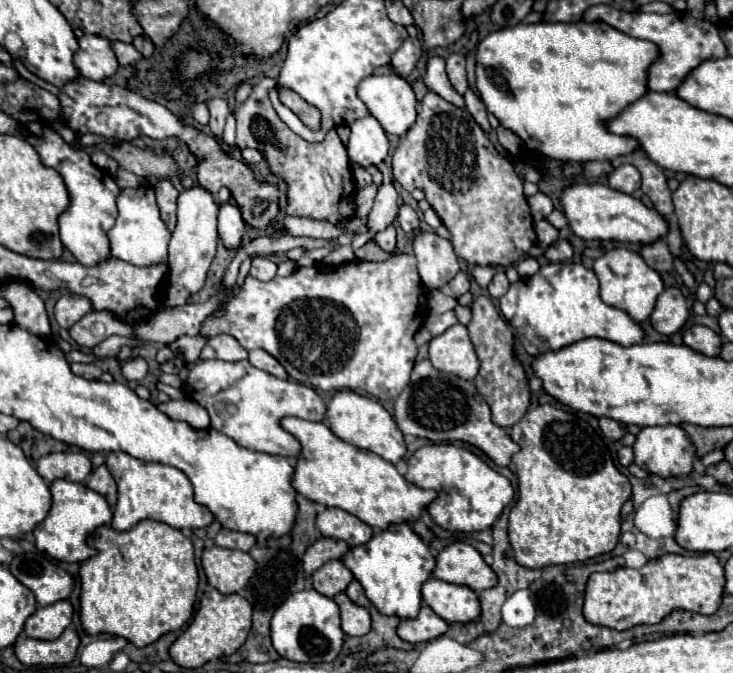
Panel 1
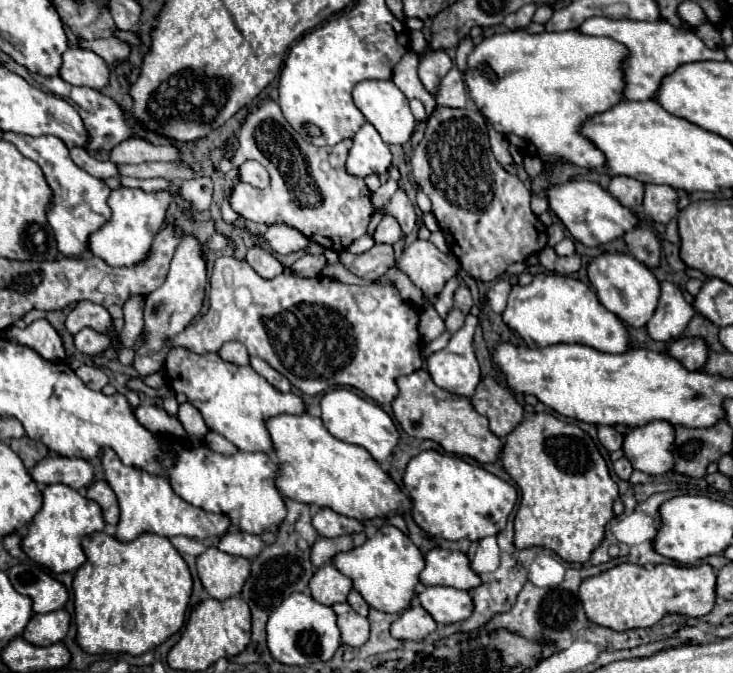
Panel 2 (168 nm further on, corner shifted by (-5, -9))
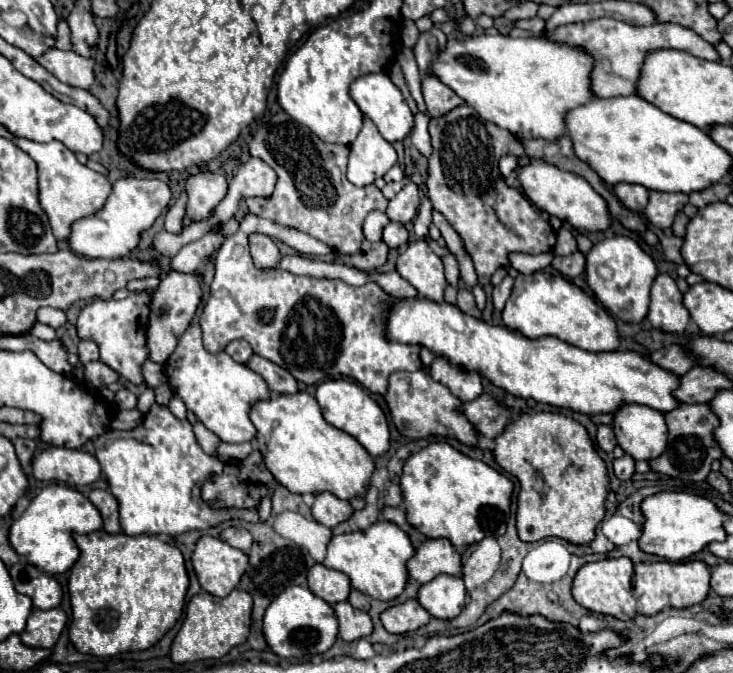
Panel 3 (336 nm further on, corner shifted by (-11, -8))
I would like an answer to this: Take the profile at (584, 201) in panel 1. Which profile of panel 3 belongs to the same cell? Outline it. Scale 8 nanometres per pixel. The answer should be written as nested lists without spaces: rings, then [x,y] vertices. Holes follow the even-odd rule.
[[[530,160],[530,164],[520,170],[520,182],[528,200],[532,200],[538,208],[546,210],[548,214],[568,222],[576,230],[604,232],[612,222],[606,200],[582,176],[564,172],[552,164],[544,164],[544,160]]]

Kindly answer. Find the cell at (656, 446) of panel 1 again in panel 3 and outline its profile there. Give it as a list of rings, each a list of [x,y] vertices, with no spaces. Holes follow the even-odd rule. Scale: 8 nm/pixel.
[[[622,406],[614,414],[612,428],[616,432],[618,446],[634,460],[648,462],[658,458],[668,442],[668,426],[664,414],[648,406]]]

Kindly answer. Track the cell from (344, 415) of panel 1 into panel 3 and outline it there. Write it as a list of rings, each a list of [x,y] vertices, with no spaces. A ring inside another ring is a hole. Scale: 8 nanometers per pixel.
[[[328,380],[318,384],[316,388],[316,400],[322,408],[324,420],[328,424],[332,424],[334,428],[354,436],[366,450],[370,456],[382,456],[388,452],[390,448],[390,426],[386,420],[384,410],[378,406],[378,402],[374,398],[370,398],[370,394],[356,382],[352,380]]]

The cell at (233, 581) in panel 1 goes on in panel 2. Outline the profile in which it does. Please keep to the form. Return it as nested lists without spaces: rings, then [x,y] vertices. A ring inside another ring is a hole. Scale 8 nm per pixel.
[[[208,547],[202,555],[198,555],[196,569],[204,589],[214,599],[224,601],[228,597],[240,595],[250,575],[250,561],[222,553],[218,547]]]

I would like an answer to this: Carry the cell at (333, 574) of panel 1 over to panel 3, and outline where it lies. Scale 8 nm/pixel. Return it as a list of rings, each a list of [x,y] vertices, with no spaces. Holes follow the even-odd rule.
[[[314,564],[308,572],[308,588],[324,598],[328,604],[336,604],[342,600],[348,600],[348,594],[352,590],[350,578],[340,570],[330,570],[322,564]]]

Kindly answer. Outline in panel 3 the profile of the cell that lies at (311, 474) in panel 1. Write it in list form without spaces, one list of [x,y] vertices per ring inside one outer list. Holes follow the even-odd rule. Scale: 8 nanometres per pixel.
[[[296,392],[292,396],[272,396],[270,400],[256,402],[250,418],[258,430],[256,440],[268,470],[290,492],[332,492],[342,500],[364,496],[368,492],[374,474],[372,456],[356,438],[332,428],[322,418],[320,406],[310,394]]]

